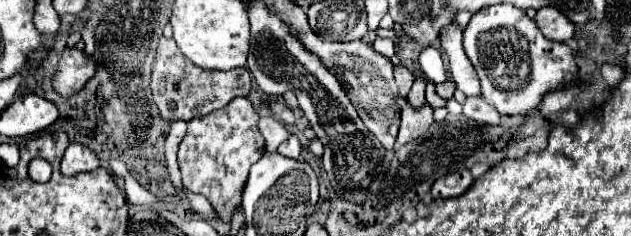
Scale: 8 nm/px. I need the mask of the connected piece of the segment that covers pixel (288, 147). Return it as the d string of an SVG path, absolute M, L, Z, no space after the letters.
M291 136L289 140L285 140L279 148L277 148L277 152L279 154L283 154L283 156L287 156L287 158L299 158L301 156L301 142L299 142L299 138L297 136Z

